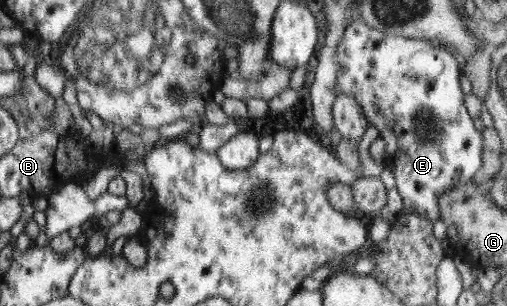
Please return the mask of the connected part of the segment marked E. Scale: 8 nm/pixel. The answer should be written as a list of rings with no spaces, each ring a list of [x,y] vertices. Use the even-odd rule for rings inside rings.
[[[359,19],[345,29],[343,39],[337,46],[337,63],[340,69],[335,84],[336,97],[339,94],[353,96],[363,108],[368,122],[379,131],[379,137],[386,141],[383,164],[393,170],[395,186],[403,205],[419,217],[437,221],[440,219],[440,195],[459,183],[472,180],[483,163],[482,132],[475,127],[465,107],[459,82],[462,73],[455,56],[446,45],[437,48],[429,40],[386,35]]]

